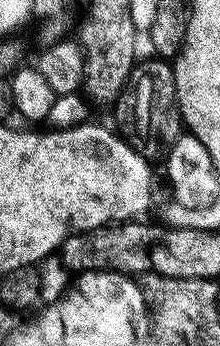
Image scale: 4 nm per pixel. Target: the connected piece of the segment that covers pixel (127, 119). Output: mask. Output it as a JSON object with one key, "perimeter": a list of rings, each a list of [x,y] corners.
{"perimeter":[[[157,56],[139,61],[128,76],[122,93],[113,103],[114,118],[118,121],[116,130],[133,146],[138,154],[148,148],[148,160],[158,160],[169,154],[172,144],[184,132],[182,114],[178,110],[174,67],[169,61]]]}

